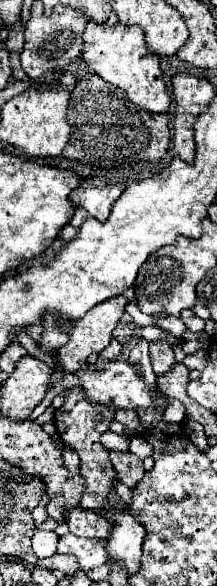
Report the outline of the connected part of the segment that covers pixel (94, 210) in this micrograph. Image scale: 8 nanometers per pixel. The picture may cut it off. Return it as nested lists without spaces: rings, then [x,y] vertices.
[[[115,183],[107,187],[91,187],[91,185],[79,185],[71,191],[69,199],[77,205],[87,209],[87,213],[99,221],[107,221],[113,203],[123,193],[125,183]]]

